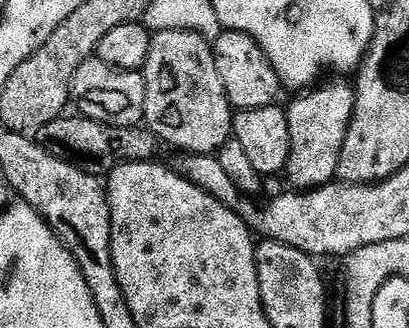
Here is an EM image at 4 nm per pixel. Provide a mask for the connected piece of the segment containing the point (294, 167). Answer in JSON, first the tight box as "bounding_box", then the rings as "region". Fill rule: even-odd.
{"bounding_box":[287,80,354,190],"region":[[[329,80],[326,84],[320,84],[302,91],[298,100],[287,104],[291,130],[287,176],[293,179],[292,187],[297,190],[319,188],[336,177],[339,154],[353,117],[354,85],[344,84],[341,80]]]}

